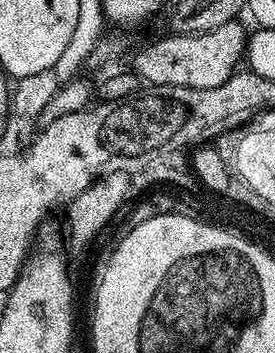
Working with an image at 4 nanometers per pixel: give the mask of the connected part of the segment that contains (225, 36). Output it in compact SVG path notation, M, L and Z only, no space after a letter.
M239 19L222 22L218 30L167 34L161 40L148 44L130 64L131 71L148 86L182 86L183 88L209 88L222 86L233 72L241 67L246 56L249 33L244 32Z

